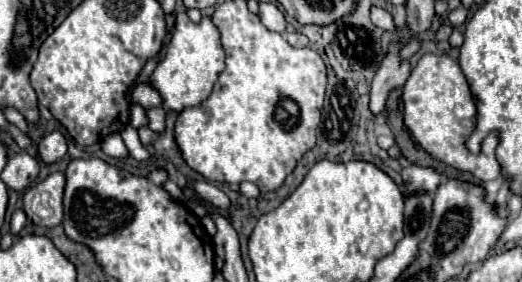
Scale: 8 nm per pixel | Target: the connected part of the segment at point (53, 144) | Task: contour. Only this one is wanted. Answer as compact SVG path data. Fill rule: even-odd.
M51 132L39 142L39 156L45 164L53 164L67 152L67 142L61 132Z

